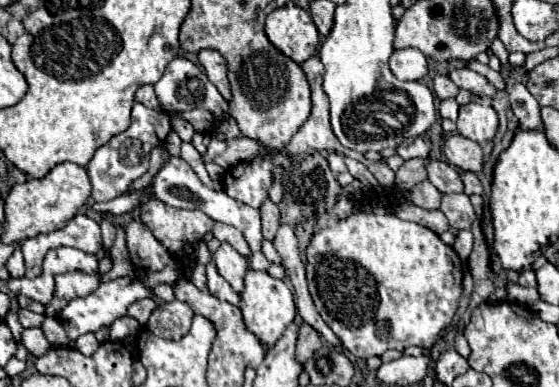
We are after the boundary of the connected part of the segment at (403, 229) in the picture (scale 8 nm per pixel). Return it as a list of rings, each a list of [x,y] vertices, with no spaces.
[[[355,213],[349,215],[347,219],[337,221],[331,227],[323,227],[317,229],[307,245],[307,283],[309,283],[309,293],[311,299],[319,311],[319,315],[323,317],[323,321],[335,331],[335,335],[343,341],[343,347],[353,353],[355,357],[367,359],[371,355],[383,355],[387,349],[399,349],[403,351],[405,347],[417,345],[421,349],[431,349],[437,339],[441,337],[441,331],[453,321],[457,309],[459,309],[459,299],[461,299],[461,283],[463,283],[463,263],[459,259],[459,255],[455,253],[453,247],[445,245],[437,233],[433,233],[431,229],[419,225],[419,223],[411,223],[411,221],[403,221],[397,215],[389,213],[389,215],[377,215],[377,213]]]

